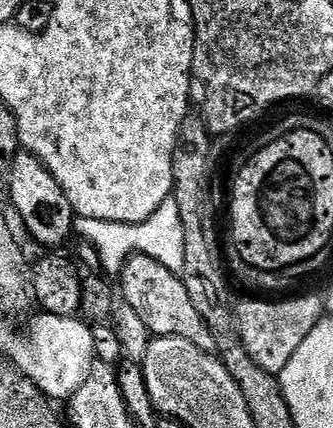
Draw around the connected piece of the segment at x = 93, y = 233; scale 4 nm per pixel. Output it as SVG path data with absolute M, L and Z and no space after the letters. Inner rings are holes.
M171 200L164 202L151 217L142 222L123 224L122 222L104 222L94 218L77 218L75 230L78 235L81 233L85 237L84 241L88 245L95 248L100 269L105 269L106 272L104 271L104 273L106 275L120 275L121 269L125 266L125 261L133 254L151 256L151 260L159 260L159 264L163 264L163 268L167 268L176 274L180 274L183 268L183 244L185 243L183 240L183 224L179 220L179 204L175 204Z

